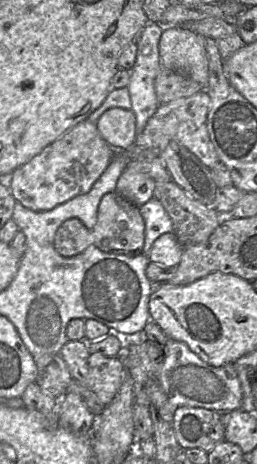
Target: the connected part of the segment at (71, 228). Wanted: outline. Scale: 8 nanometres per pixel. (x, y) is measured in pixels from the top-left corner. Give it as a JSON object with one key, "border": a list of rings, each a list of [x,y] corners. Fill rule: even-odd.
{"border":[[[79,216],[68,218],[58,229],[57,245],[66,256],[80,254],[89,246],[91,240],[89,227]]]}

